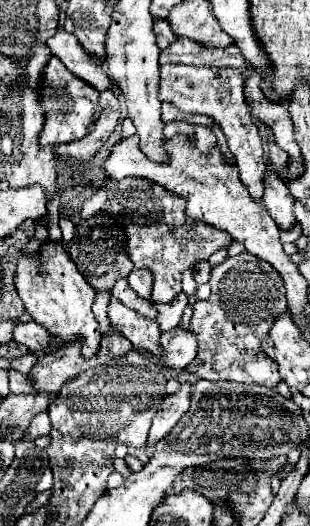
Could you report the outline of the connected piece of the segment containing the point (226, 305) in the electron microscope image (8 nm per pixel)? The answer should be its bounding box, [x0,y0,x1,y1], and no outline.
[188,253,288,389]

